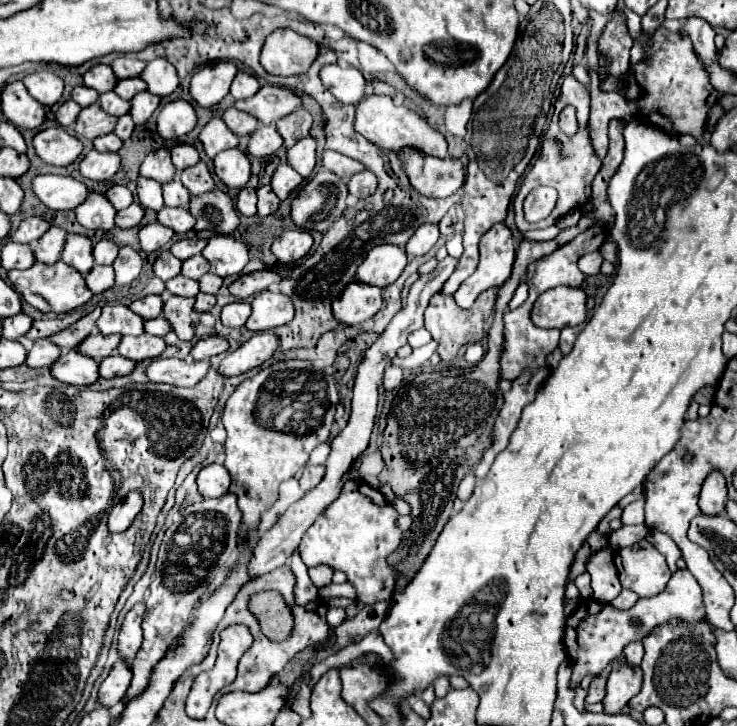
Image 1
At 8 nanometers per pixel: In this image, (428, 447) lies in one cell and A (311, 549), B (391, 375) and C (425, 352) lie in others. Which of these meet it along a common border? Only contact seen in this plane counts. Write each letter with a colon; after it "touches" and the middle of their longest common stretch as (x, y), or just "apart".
A: touches (393, 565)
B: touches (402, 380)
C: touches (417, 367)

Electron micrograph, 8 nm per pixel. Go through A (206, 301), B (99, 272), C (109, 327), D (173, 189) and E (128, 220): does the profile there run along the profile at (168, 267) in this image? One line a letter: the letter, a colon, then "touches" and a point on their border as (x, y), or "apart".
A: apart
B: apart
C: apart
D: apart
E: apart

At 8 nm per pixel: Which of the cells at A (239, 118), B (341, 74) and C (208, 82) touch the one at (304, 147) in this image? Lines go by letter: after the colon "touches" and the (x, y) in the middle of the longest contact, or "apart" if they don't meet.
A: apart
B: apart
C: apart

